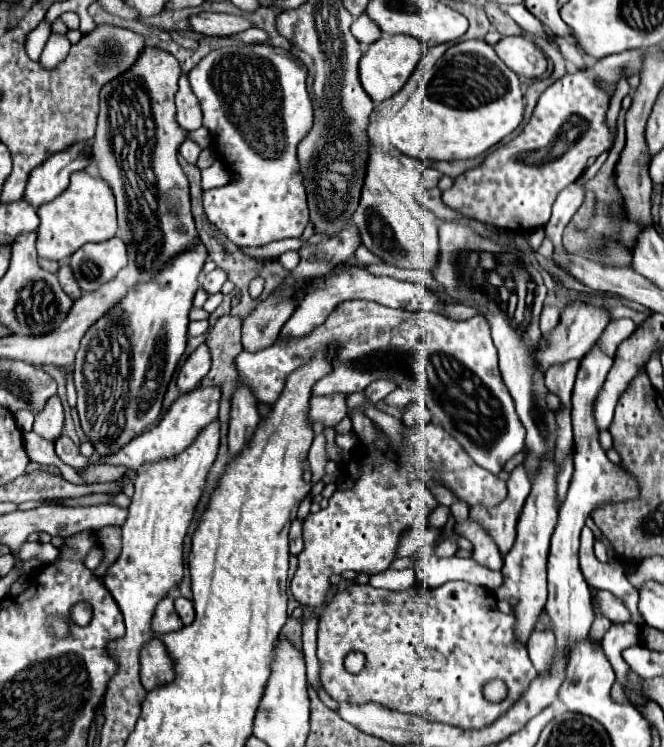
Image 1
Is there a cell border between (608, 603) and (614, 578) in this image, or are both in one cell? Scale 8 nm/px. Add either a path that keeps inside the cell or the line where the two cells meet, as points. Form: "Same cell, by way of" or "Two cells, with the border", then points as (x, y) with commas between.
Two cells, with the border (597, 590), (605, 590), (621, 598), (621, 601), (624, 601), (624, 604), (627, 606), (629, 613), (632, 613), (632, 621)

